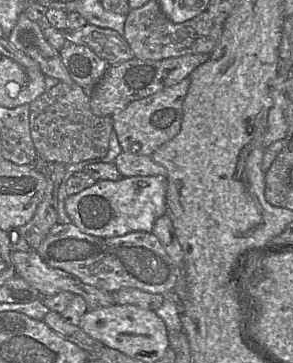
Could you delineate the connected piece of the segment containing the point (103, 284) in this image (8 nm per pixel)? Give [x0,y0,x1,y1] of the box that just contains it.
[36,222,177,294]

